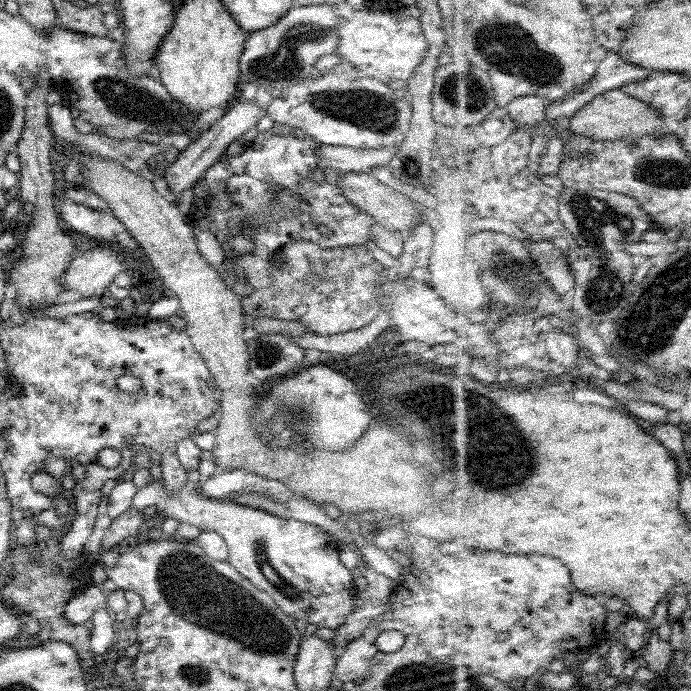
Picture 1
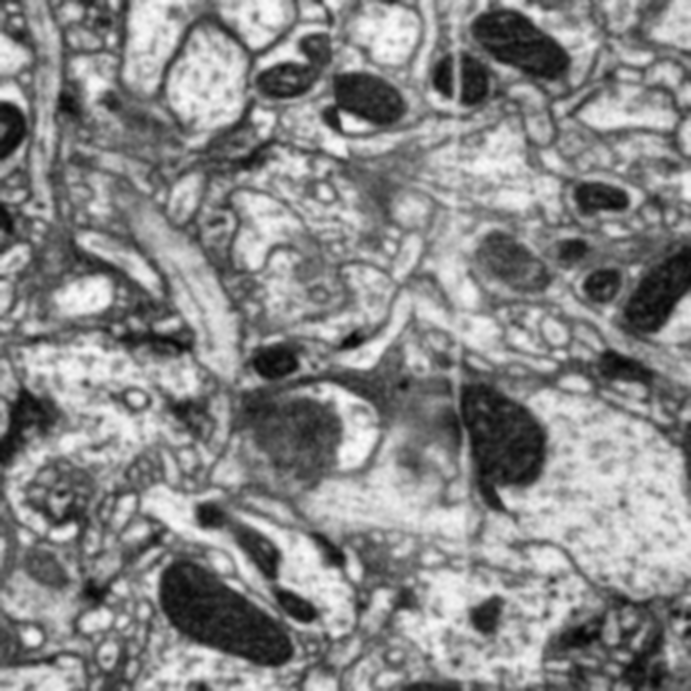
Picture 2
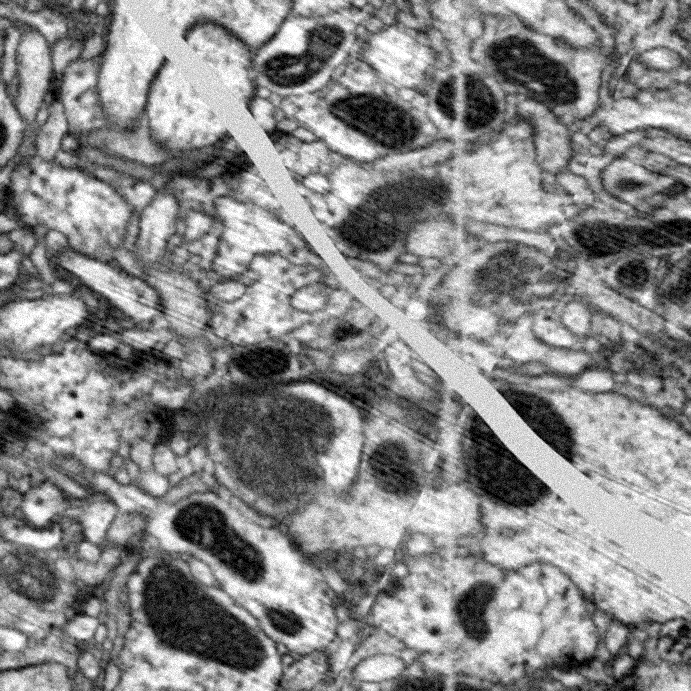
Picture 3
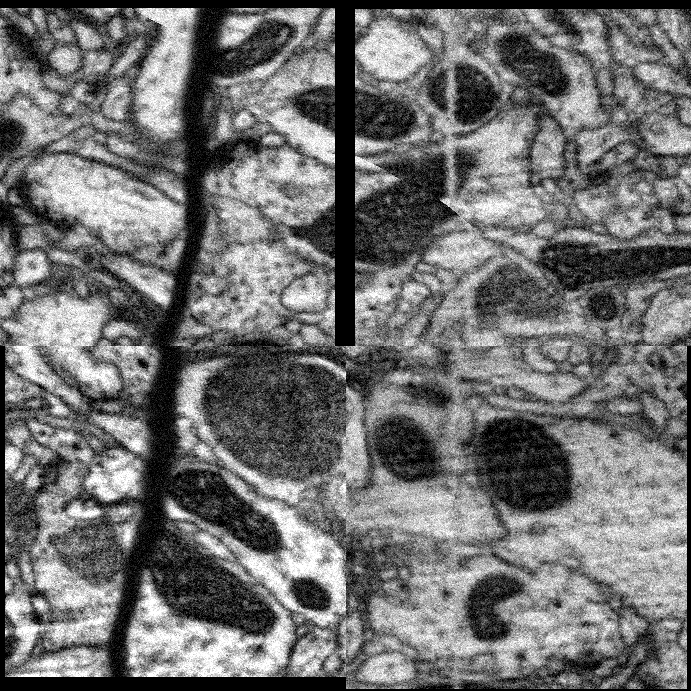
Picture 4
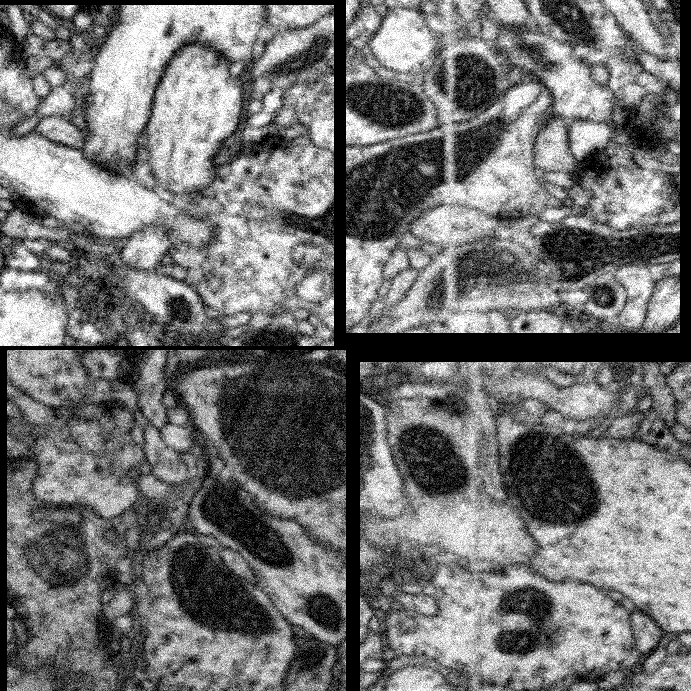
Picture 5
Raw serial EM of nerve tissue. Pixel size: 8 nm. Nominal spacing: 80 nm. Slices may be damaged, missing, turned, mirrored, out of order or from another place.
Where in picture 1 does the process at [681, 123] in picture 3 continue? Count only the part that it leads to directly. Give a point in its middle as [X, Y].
[614, 116]

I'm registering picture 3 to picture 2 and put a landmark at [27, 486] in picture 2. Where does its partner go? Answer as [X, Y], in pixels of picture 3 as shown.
[7, 493]

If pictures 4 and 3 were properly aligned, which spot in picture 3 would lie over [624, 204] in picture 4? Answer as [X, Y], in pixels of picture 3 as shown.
[652, 180]

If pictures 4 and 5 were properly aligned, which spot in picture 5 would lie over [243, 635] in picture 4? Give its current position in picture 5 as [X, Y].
[250, 648]

